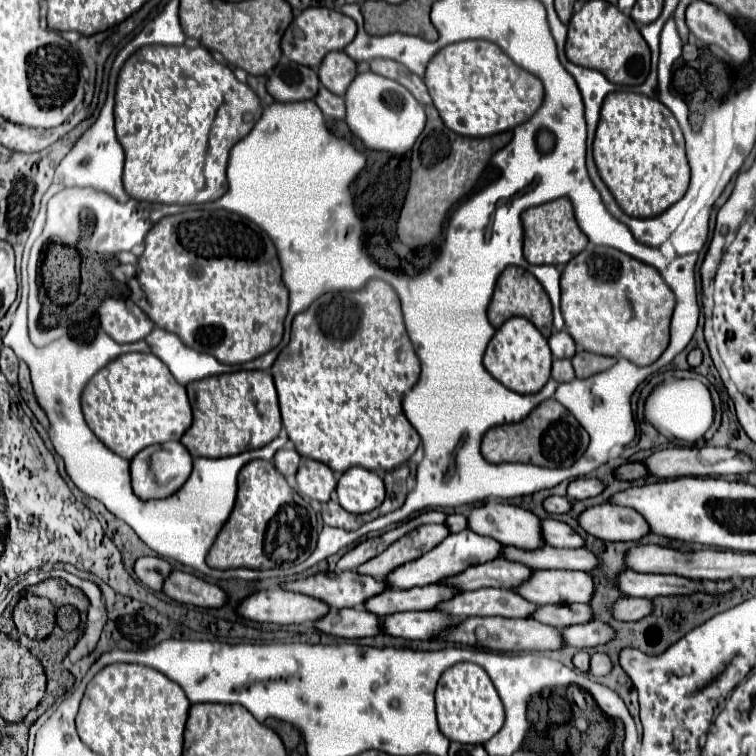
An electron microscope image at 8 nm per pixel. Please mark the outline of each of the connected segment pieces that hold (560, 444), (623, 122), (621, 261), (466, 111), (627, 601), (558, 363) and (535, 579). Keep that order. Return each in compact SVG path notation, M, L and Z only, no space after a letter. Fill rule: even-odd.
M554 398L542 402L518 424L502 424L486 432L482 440L482 456L498 462L528 462L544 468L568 468L588 448L588 432L580 422Z
M612 92L606 96L594 138L594 160L618 206L636 218L662 214L686 194L690 184L684 136L674 114L644 94Z
M588 244L582 254L574 256L566 264L560 286L566 332L580 348L602 356L626 358L638 366L656 362L666 350L670 342L670 318L676 298L654 267L638 262L636 258L630 258L614 248ZM618 282L630 290L630 302L626 298L626 290Z
M464 40L446 46L430 60L424 82L444 124L452 132L472 138L494 136L516 128L532 118L544 100L540 78L514 64L488 40Z
M620 598L614 604L614 618L616 620L640 620L648 614L652 614L654 606L648 598Z
M554 360L552 364L552 378L556 382L568 382L574 378L574 368L570 360Z
M534 570L532 578L516 588L526 600L544 604L588 604L596 592L594 580L588 572L572 570Z

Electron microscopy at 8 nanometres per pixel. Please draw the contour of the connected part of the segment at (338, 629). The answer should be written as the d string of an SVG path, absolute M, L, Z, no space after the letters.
M332 608L314 626L326 634L352 640L382 634L382 618L366 608Z

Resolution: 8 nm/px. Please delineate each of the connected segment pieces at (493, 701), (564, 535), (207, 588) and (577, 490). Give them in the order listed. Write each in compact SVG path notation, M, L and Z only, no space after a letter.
M454 664L448 668L436 688L436 714L442 734L460 744L484 744L500 732L504 724L504 706L486 670L478 664Z
M548 518L542 520L542 530L546 536L546 544L554 546L554 548L582 548L584 546L584 538L570 528L568 524Z
M180 570L172 572L166 578L164 592L176 602L192 604L200 608L222 608L228 602L228 596L220 586Z
M578 478L568 484L568 496L572 500L584 500L584 498L592 498L592 496L602 494L604 488L606 488L606 484L598 478Z

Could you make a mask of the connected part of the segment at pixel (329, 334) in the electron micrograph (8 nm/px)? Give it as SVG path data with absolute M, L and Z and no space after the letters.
M370 280L362 290L356 290L356 292L330 292L330 294L324 294L318 302L314 302L308 310L304 310L302 314L298 314L294 318L294 322L292 322L292 334L290 334L290 344L288 344L288 348L284 348L280 352L280 356L274 362L274 366L270 368L270 372L272 372L274 382L276 382L284 428L288 432L288 438L294 442L296 450L300 452L300 456L308 456L312 460L324 462L334 472L346 472L348 468L354 468L354 466L378 472L378 470L398 468L400 464L408 462L410 456L416 452L416 448L420 444L420 436L418 436L418 432L406 420L406 416L402 412L402 398L404 398L406 392L412 390L412 386L420 378L420 360L418 360L418 356L416 356L416 352L412 348L412 342L410 342L408 334L406 334L398 294L396 294L396 290L388 282Z

